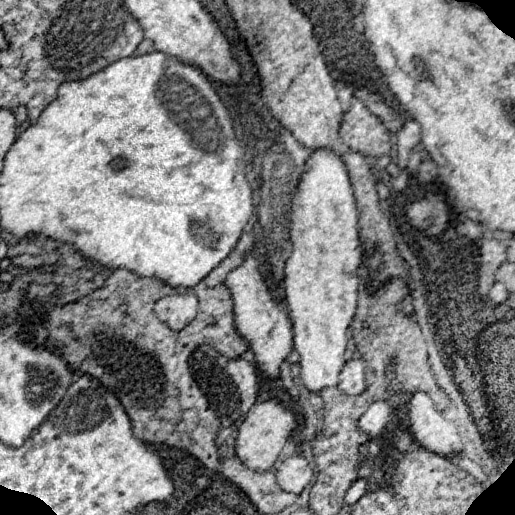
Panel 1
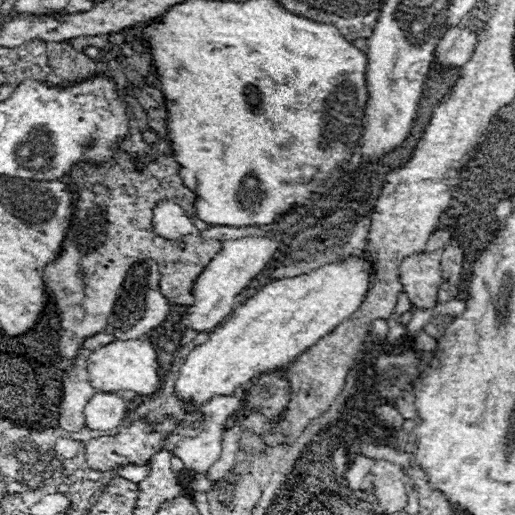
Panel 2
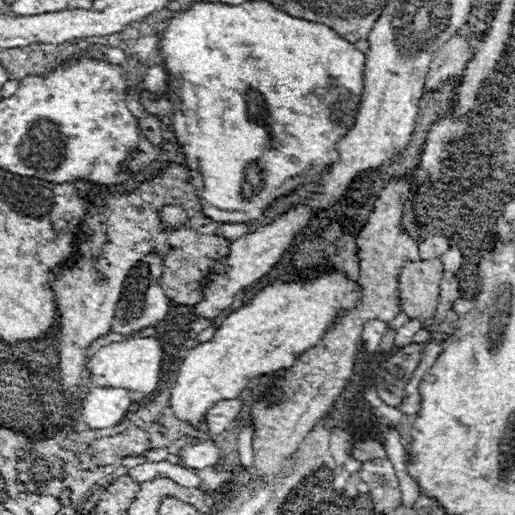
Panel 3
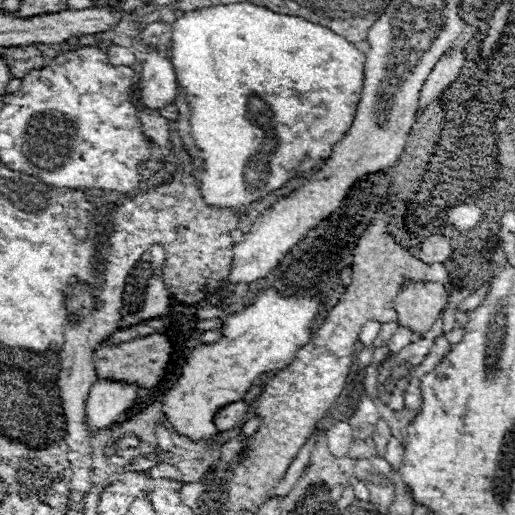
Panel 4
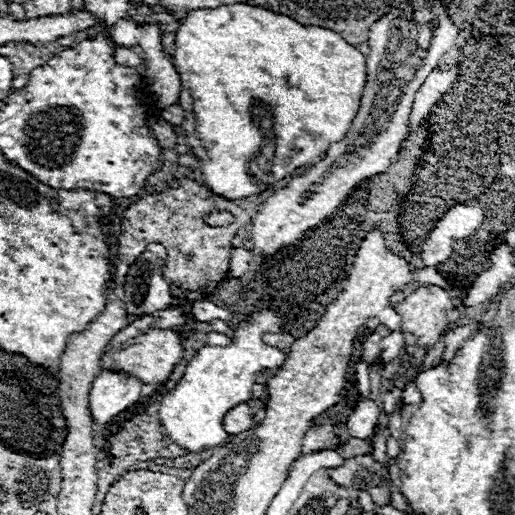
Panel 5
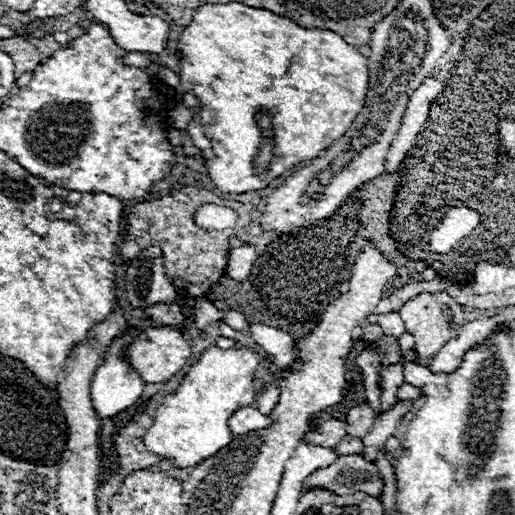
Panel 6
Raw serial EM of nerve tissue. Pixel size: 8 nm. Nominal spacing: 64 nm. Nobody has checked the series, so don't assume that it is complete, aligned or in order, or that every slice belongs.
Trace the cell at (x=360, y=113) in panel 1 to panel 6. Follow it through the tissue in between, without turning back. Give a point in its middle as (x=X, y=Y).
(x=433, y=319)

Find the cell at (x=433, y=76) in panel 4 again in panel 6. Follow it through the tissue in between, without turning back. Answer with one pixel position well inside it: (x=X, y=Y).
(x=419, y=103)

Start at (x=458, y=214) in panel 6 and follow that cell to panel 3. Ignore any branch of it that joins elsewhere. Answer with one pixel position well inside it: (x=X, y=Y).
(x=435, y=247)

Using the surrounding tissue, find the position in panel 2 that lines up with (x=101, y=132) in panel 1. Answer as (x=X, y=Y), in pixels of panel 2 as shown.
(x=266, y=57)

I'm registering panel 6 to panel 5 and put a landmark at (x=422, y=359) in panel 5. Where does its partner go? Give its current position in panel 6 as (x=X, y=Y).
(x=422, y=359)

